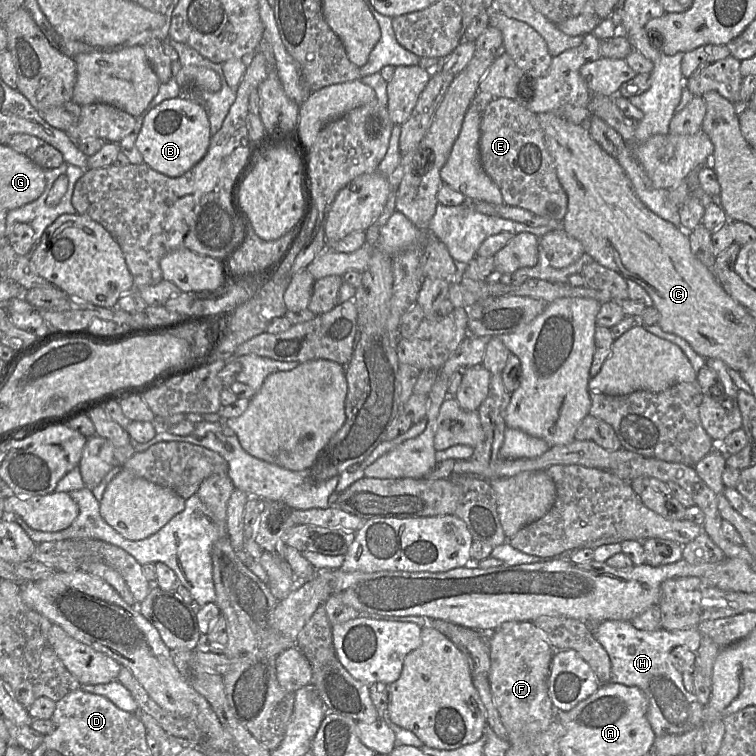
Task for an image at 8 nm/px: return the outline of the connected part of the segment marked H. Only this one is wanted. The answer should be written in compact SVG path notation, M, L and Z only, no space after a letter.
M607 620L591 628L611 662L611 681L639 688L647 698L647 719L656 737L678 735L696 728L703 720L703 706L683 684L683 676L672 664L670 652L677 646L697 652L702 634L697 628L668 631L636 629L630 621Z

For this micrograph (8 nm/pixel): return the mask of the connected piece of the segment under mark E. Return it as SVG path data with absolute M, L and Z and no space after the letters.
M492 99L482 113L479 148L483 169L499 187L503 204L528 210L538 217L563 220L568 197L558 180L535 113L516 100Z

